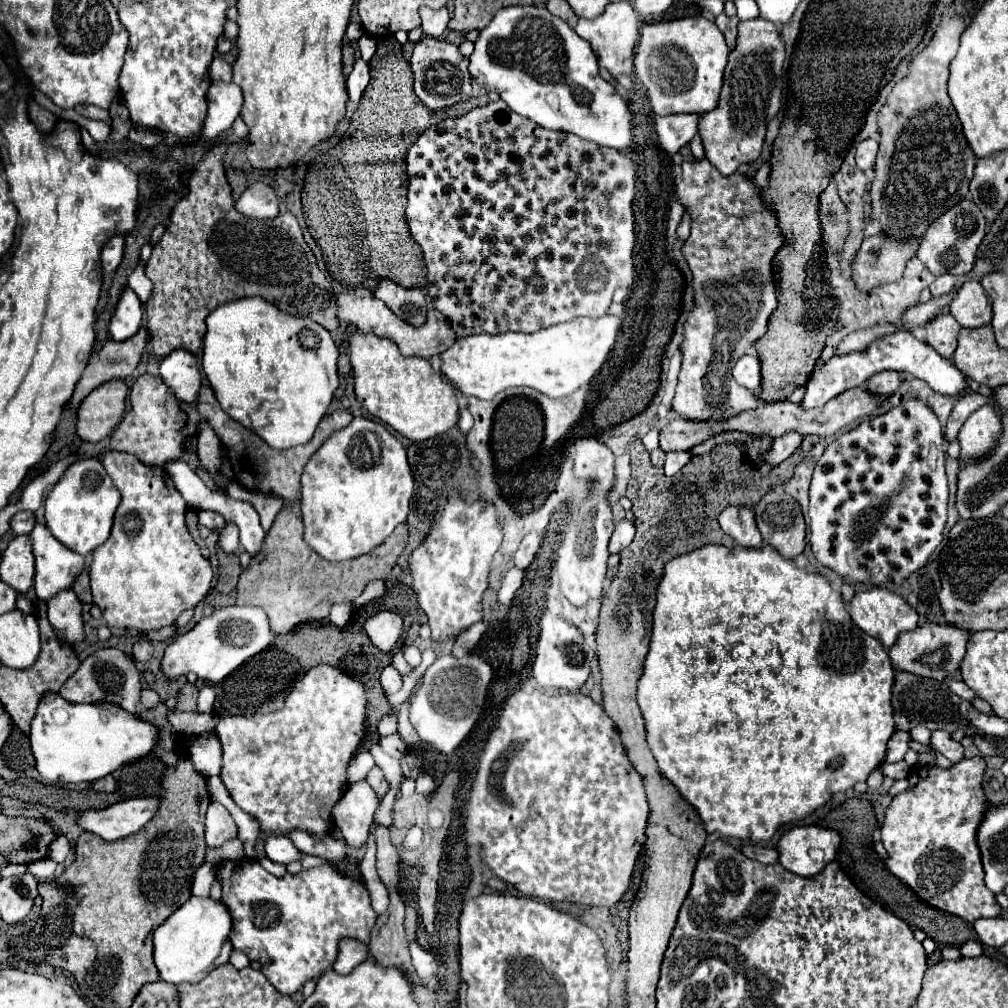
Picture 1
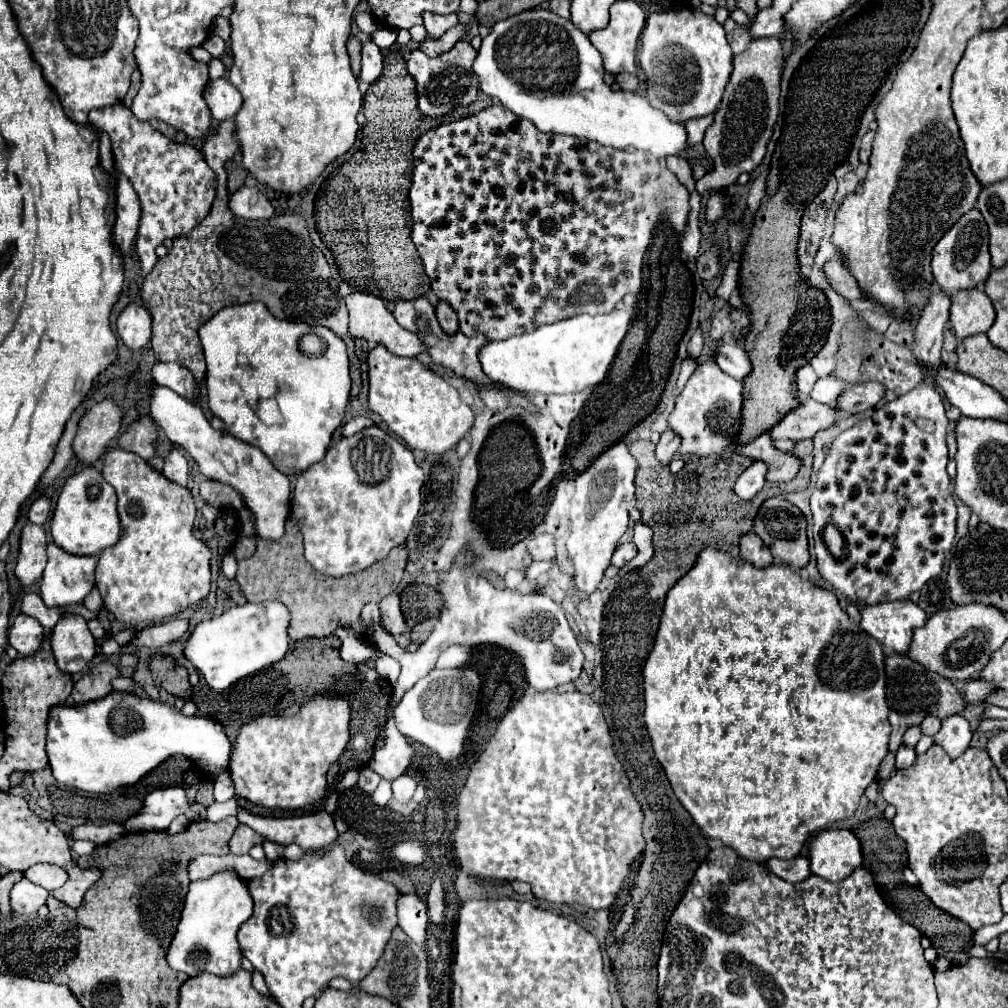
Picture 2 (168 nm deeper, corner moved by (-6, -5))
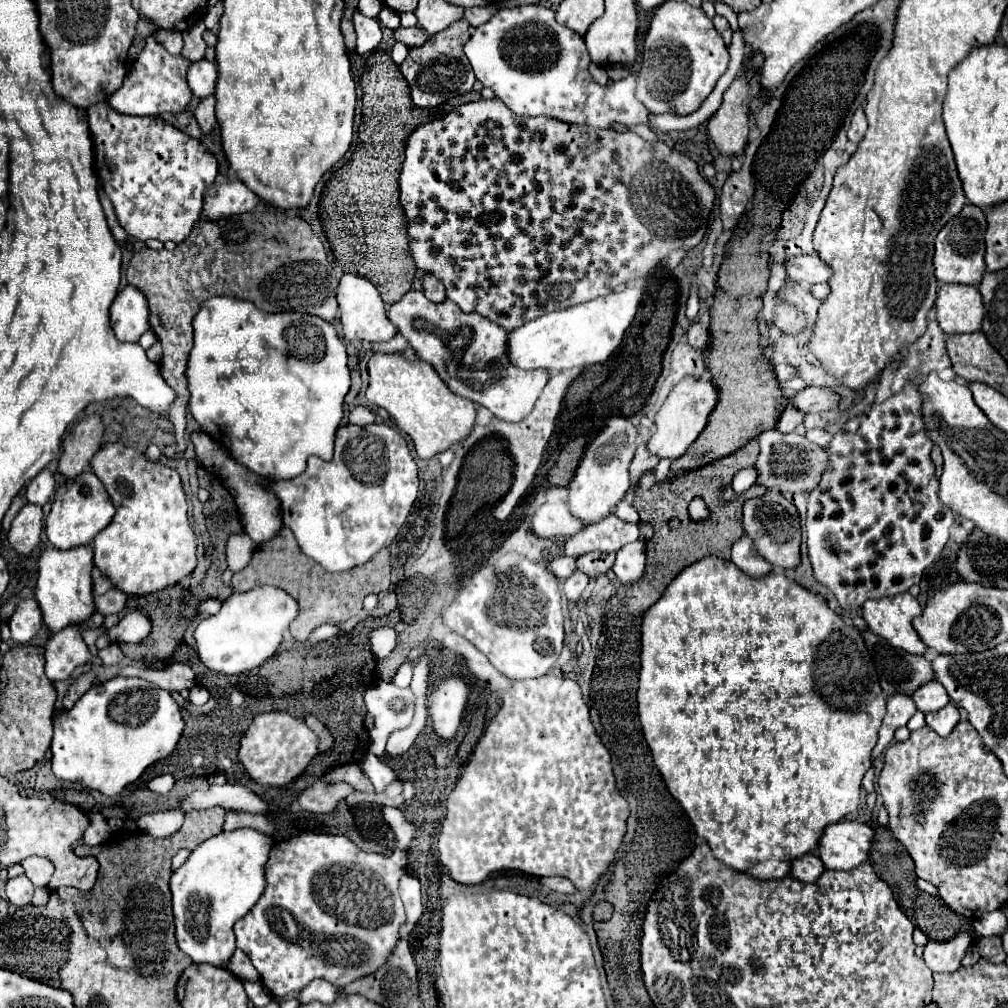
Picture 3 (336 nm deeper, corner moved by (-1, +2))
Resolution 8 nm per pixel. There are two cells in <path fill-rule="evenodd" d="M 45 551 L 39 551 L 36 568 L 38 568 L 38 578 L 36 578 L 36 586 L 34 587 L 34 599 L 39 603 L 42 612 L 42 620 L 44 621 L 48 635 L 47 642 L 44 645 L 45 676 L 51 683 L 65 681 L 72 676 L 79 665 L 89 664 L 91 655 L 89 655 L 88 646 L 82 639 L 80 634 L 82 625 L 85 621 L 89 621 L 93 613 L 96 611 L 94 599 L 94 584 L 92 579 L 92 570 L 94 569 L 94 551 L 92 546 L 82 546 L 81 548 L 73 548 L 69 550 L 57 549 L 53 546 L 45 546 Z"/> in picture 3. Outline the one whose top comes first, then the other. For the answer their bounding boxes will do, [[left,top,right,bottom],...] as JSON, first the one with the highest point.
[[34,546,96,637],[44,626,91,683]]

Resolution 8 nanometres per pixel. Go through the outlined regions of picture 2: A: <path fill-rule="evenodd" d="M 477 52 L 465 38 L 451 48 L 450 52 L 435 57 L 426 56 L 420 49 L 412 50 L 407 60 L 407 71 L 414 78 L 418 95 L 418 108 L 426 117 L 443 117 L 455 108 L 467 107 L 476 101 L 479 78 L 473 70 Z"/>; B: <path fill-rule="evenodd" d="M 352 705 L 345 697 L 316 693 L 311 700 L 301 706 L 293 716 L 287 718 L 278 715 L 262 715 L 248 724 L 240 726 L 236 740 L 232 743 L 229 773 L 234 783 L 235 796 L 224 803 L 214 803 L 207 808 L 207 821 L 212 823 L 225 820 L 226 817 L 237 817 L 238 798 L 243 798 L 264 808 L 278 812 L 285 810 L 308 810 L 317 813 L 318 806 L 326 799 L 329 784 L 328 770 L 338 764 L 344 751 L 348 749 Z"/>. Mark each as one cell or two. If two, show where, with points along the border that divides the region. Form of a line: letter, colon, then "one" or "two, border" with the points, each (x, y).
A: one
B: one

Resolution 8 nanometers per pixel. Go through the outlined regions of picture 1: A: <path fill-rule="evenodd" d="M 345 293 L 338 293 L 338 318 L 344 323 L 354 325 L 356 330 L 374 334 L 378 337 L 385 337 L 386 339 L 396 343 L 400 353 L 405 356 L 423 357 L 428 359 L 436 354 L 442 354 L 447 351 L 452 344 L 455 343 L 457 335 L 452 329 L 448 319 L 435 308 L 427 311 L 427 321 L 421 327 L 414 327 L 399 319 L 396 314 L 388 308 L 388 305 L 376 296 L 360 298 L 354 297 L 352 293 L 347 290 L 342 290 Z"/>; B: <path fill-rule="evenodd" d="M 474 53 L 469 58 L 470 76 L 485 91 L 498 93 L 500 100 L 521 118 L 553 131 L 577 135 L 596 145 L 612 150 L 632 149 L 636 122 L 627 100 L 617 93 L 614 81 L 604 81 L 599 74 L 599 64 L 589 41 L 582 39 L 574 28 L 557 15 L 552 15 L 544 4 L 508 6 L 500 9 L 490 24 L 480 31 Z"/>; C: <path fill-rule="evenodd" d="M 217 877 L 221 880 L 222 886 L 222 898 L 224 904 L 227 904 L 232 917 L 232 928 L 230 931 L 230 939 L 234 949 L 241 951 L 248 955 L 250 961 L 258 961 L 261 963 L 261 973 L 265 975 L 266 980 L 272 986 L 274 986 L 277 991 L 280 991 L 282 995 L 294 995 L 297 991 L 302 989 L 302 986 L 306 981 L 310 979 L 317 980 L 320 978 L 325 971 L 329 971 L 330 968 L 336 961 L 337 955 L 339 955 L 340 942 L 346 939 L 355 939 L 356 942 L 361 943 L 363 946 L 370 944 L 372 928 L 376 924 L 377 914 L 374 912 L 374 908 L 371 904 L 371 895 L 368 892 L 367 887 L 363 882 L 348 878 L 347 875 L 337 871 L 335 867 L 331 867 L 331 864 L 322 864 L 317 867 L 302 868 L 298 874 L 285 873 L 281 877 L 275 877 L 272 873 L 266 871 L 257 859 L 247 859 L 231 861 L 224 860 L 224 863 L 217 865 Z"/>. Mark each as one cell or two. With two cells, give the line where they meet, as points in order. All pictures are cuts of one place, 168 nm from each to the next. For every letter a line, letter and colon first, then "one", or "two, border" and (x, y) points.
A: one
B: one
C: one

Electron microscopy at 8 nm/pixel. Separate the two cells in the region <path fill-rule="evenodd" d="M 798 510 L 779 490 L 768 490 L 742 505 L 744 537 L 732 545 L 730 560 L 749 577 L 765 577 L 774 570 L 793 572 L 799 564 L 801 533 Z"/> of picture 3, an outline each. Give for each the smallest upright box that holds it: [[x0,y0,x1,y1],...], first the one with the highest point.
[[742,490,801,572],[730,537,774,577]]

